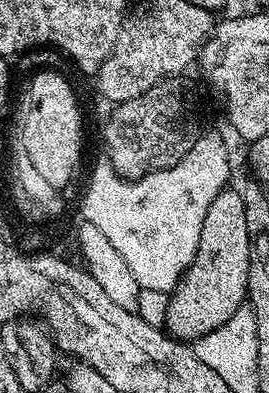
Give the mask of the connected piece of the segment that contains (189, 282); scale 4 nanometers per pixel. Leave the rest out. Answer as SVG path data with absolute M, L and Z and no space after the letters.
M226 188L211 202L204 218L196 256L170 293L163 325L169 335L182 342L194 342L223 326L246 301L249 262L246 207L238 189Z

